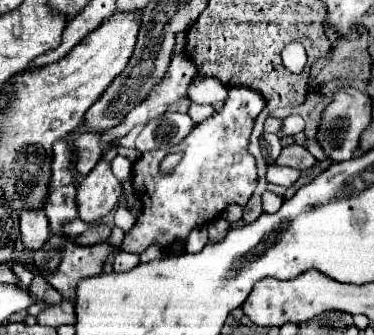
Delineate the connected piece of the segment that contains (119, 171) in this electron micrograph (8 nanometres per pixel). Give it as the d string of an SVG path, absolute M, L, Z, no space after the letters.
M117 155L114 160L112 160L112 172L114 172L114 176L118 178L118 180L124 180L130 172L132 172L132 163L131 161L124 156Z

